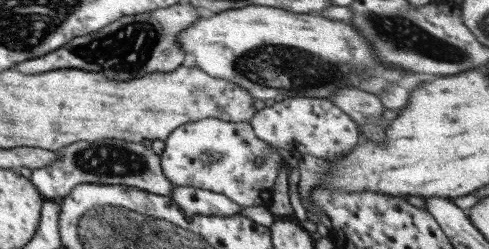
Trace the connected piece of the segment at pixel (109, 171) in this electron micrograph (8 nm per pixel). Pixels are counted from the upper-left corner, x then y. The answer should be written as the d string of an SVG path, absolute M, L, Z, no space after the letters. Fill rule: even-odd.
M78 141L58 151L59 159L48 167L32 170L29 180L44 198L66 197L76 185L129 185L168 196L175 185L164 175L161 157L142 143L131 141Z

